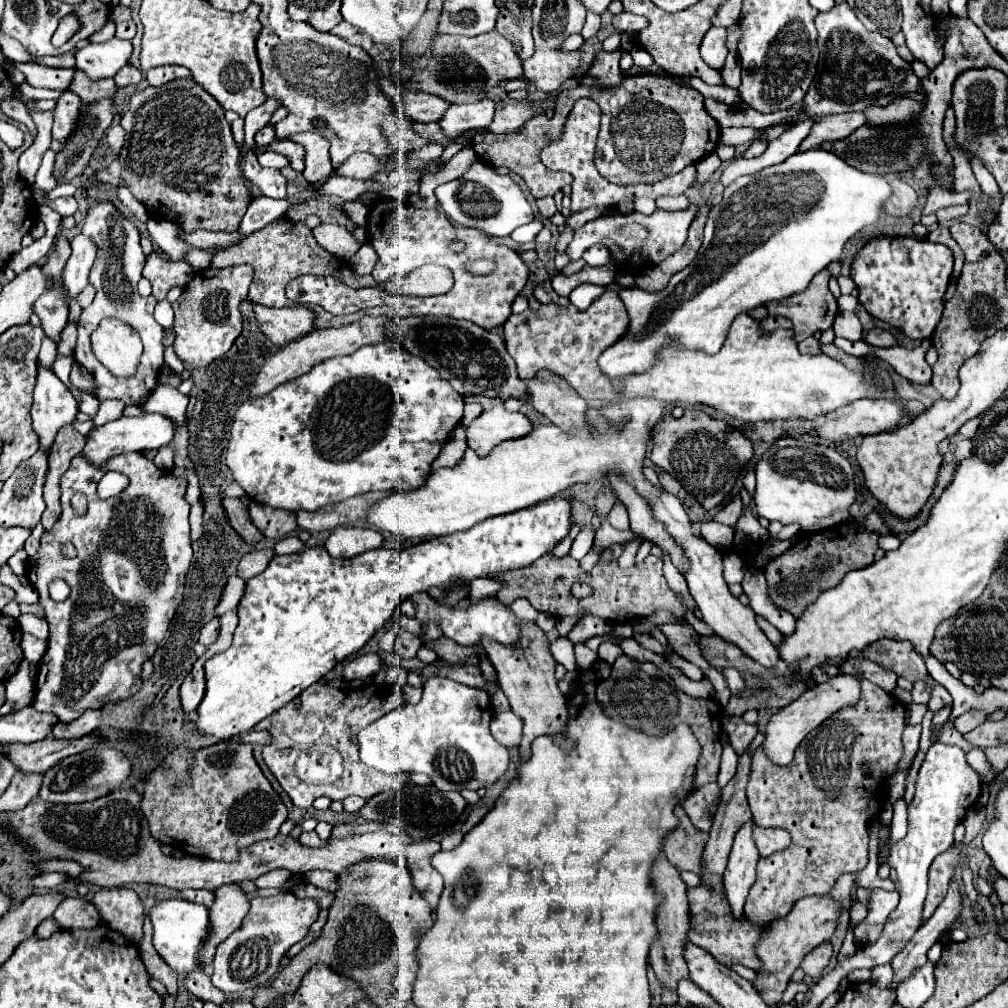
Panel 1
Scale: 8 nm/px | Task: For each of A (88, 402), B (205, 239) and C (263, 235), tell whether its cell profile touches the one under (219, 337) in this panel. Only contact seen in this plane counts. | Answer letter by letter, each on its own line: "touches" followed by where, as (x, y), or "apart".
A: apart
B: apart
C: touches (239, 265)

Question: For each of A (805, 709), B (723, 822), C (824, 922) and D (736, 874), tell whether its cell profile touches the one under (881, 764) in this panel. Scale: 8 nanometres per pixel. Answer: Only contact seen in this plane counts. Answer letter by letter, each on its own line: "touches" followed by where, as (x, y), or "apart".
A: touches (811, 731)
B: touches (745, 789)
C: touches (795, 903)
D: touches (751, 885)

